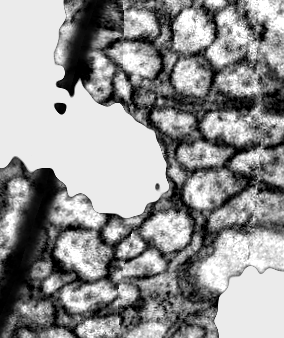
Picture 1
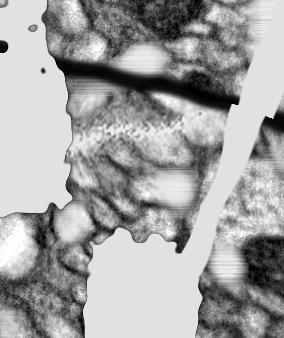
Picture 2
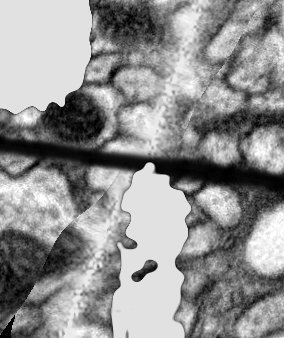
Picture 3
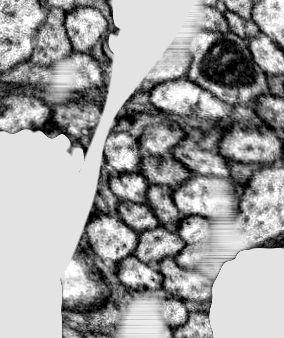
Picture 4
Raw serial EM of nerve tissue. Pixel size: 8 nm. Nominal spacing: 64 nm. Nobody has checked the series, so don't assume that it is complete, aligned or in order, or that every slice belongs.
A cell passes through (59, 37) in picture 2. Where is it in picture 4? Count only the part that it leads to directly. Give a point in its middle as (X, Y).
(51, 45)

